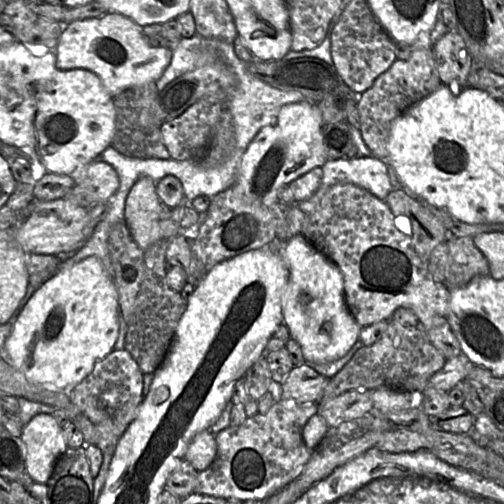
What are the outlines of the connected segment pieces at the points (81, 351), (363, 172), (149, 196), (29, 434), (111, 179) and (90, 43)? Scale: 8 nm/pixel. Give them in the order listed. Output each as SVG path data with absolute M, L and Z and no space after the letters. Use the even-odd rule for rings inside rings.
M89 256L72 267L60 270L45 280L32 294L26 305L11 322L11 332L5 342L6 360L17 370L21 371L27 381L33 385L46 389L59 389L69 391L83 381L93 370L96 363L104 359L115 349L119 336L119 302L118 291L111 275L105 270L101 261L96 256Z
M361 156L353 159L328 159L322 166L321 184L308 199L297 204L303 216L313 212L329 187L339 183L351 183L360 186L381 200L385 200L393 190L388 173L388 164L373 156Z
M140 177L128 193L124 221L143 251L160 239L160 212L155 182L149 177Z
M37 414L20 435L26 448L26 471L34 482L47 483L56 459L68 445L62 428L51 414Z
M96 159L85 168L77 168L70 175L75 183L88 190L94 203L107 203L119 188L116 170L108 163Z
M106 13L101 17L64 24L54 49L56 67L61 70L84 68L94 72L112 97L127 88L154 83L170 64L172 50L151 47L142 28L118 13Z

